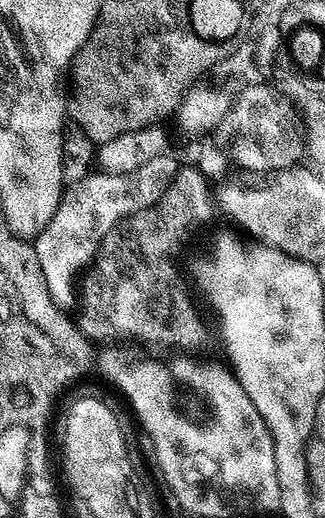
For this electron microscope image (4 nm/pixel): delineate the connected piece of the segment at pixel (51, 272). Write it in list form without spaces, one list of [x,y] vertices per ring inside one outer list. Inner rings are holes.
[[[165,153],[154,157],[154,161],[146,161],[146,165],[142,165],[142,169],[134,169],[134,173],[89,173],[83,179],[65,186],[64,194],[58,201],[58,209],[54,209],[54,217],[50,217],[50,225],[46,225],[46,229],[42,229],[42,233],[34,240],[46,289],[59,307],[68,309],[71,303],[73,306],[77,302],[78,293],[74,288],[74,279],[72,283],[72,270],[79,263],[87,264],[95,256],[102,237],[114,229],[114,225],[118,225],[128,215],[153,207],[174,181],[177,170],[175,157],[172,153]]]

